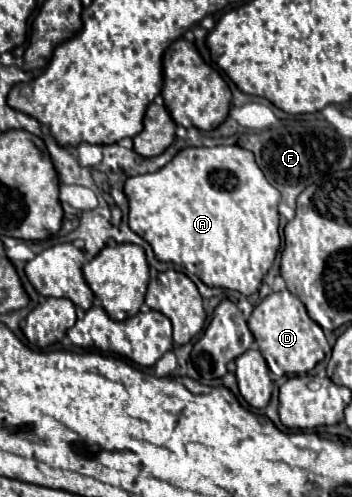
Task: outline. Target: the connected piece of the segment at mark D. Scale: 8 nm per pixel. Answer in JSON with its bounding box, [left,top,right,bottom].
[248,291,328,376]

